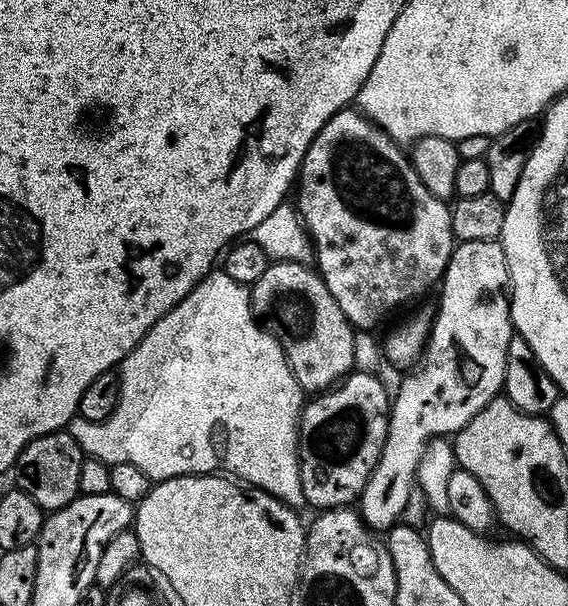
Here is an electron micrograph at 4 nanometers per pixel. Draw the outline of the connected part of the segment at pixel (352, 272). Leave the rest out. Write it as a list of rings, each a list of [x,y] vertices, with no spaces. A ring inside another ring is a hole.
[[[349,107],[337,111],[324,124],[322,131],[318,131],[318,135],[314,135],[314,139],[300,164],[294,204],[299,212],[300,220],[304,222],[304,229],[308,232],[308,240],[312,242],[315,268],[318,270],[321,279],[326,283],[326,291],[330,291],[330,295],[334,295],[334,303],[338,303],[338,307],[342,307],[342,315],[346,315],[346,319],[352,324],[353,330],[356,331],[376,331],[376,328],[395,309],[400,309],[403,305],[408,305],[411,301],[426,296],[432,288],[433,292],[441,284],[448,266],[448,260],[452,257],[454,248],[454,238],[450,227],[452,210],[445,202],[439,201],[434,195],[430,195],[430,191],[426,191],[422,179],[418,179],[418,175],[414,171],[409,154],[405,150],[403,153],[400,149],[403,148],[391,137],[387,137],[370,118],[360,112],[359,108]]]

